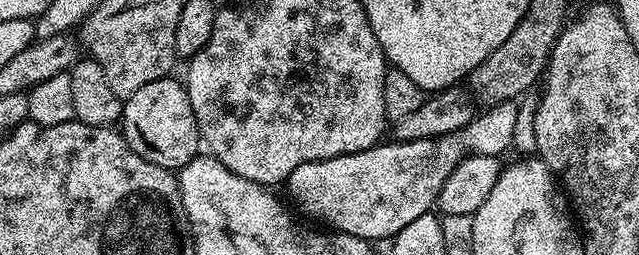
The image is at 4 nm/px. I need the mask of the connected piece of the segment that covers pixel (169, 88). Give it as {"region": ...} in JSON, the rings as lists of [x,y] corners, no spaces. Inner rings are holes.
{"region":[[[162,76],[148,86],[140,86],[122,106],[120,131],[126,143],[140,158],[161,168],[180,170],[200,152],[198,123],[192,114],[192,102],[181,79]]]}

